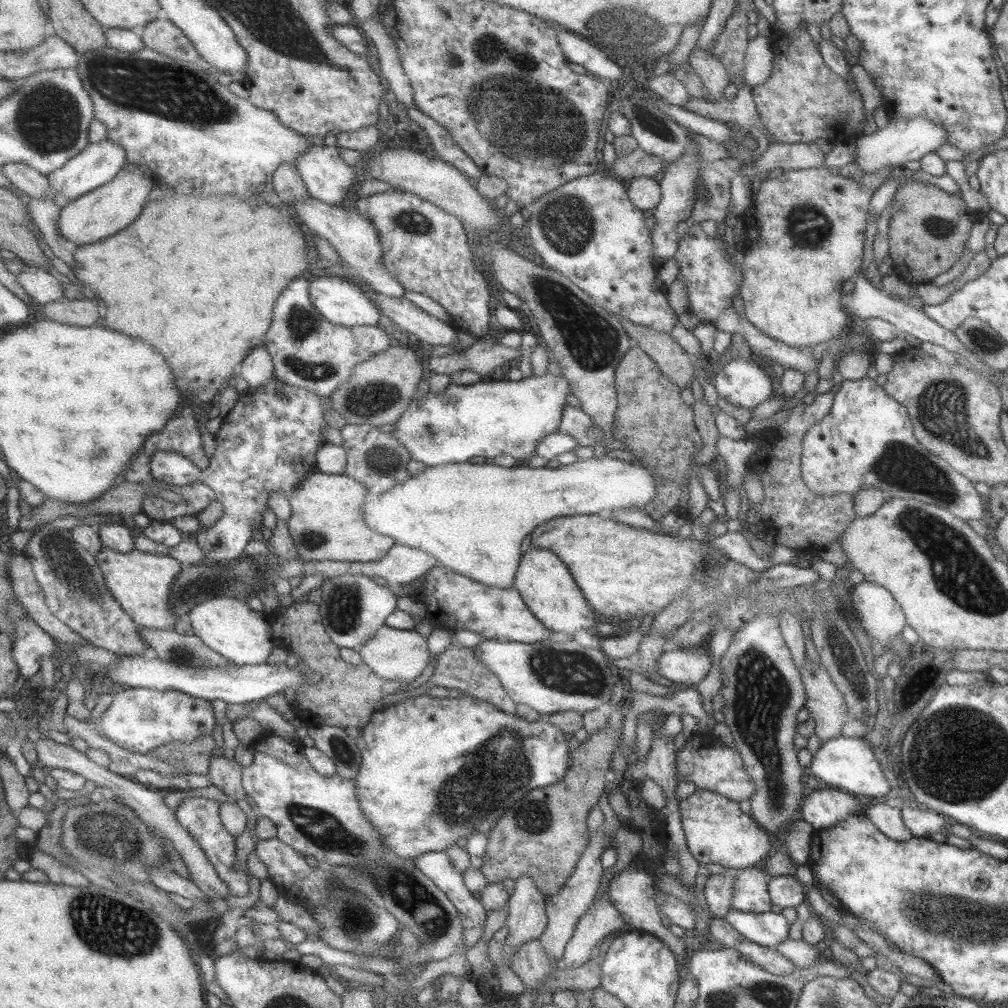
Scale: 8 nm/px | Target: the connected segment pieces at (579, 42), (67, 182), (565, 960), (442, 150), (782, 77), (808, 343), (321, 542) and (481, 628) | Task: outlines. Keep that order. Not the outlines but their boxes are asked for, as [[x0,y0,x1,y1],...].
[[559,32,621,80],[48,140,127,202],[561,893,625,967],[407,107,484,181],[750,25,868,144],[736,166,896,349],[288,469,395,561],[421,565,553,643]]

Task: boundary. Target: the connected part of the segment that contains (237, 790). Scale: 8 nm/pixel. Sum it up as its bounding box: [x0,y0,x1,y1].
[211,753,246,798]

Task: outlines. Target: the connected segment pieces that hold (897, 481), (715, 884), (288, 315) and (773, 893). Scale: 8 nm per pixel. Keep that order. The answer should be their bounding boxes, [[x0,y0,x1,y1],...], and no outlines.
[[799,376,985,522],[703,868,736,919],[265,278,400,395],[767,875,805,908]]

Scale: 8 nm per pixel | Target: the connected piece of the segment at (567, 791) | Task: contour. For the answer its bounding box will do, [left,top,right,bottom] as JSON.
[479,675,625,895]

